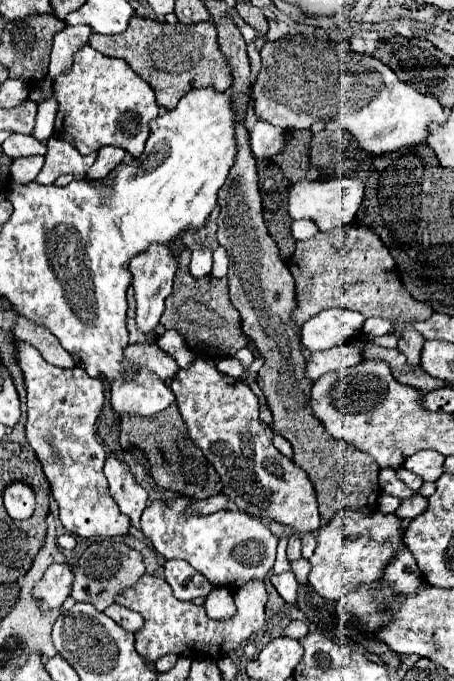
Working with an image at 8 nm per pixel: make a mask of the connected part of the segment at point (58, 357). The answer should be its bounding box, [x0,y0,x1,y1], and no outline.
[12,318,72,368]

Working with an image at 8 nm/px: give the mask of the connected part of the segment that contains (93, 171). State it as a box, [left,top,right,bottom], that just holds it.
[88,146,124,180]

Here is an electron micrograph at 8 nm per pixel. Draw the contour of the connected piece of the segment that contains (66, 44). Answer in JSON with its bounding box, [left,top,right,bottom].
[50,24,92,78]

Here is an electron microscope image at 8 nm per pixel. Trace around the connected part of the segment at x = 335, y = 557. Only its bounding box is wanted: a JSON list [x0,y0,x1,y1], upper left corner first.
[308,510,404,600]

